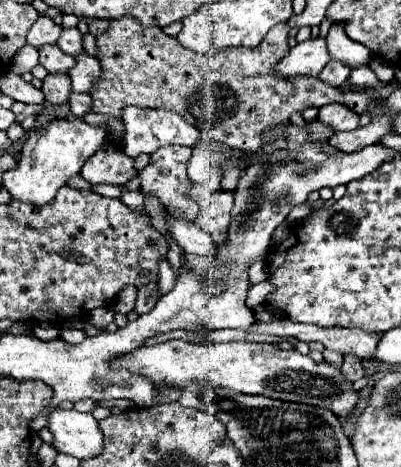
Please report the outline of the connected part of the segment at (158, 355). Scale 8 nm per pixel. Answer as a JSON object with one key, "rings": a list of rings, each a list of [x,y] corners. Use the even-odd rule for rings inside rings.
{"rings":[[[168,340],[156,346],[140,346],[112,362],[114,368],[128,368],[148,376],[154,384],[186,388],[190,380],[210,380],[222,388],[244,394],[260,394],[284,402],[308,404],[332,410],[336,418],[348,418],[360,400],[360,392],[342,376],[342,370],[326,360],[314,362],[298,350],[280,350],[276,344],[257,342],[212,343],[212,346],[188,344],[184,340]]]}

